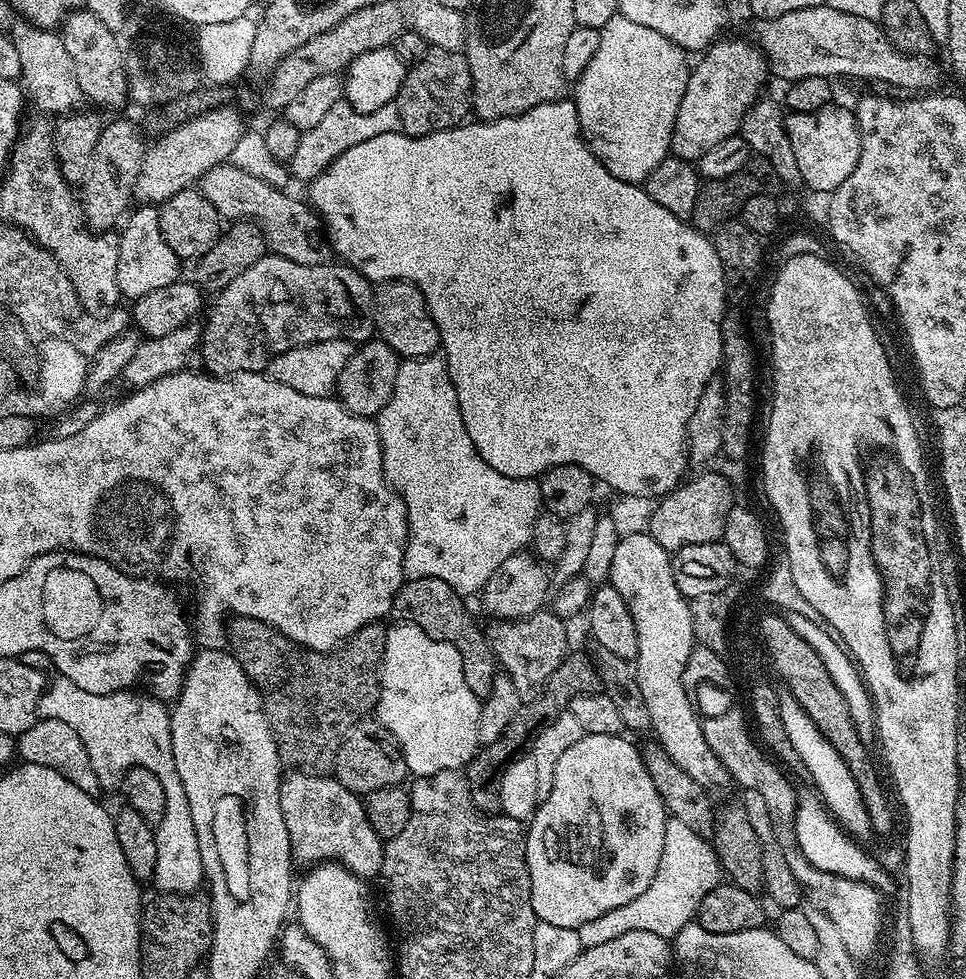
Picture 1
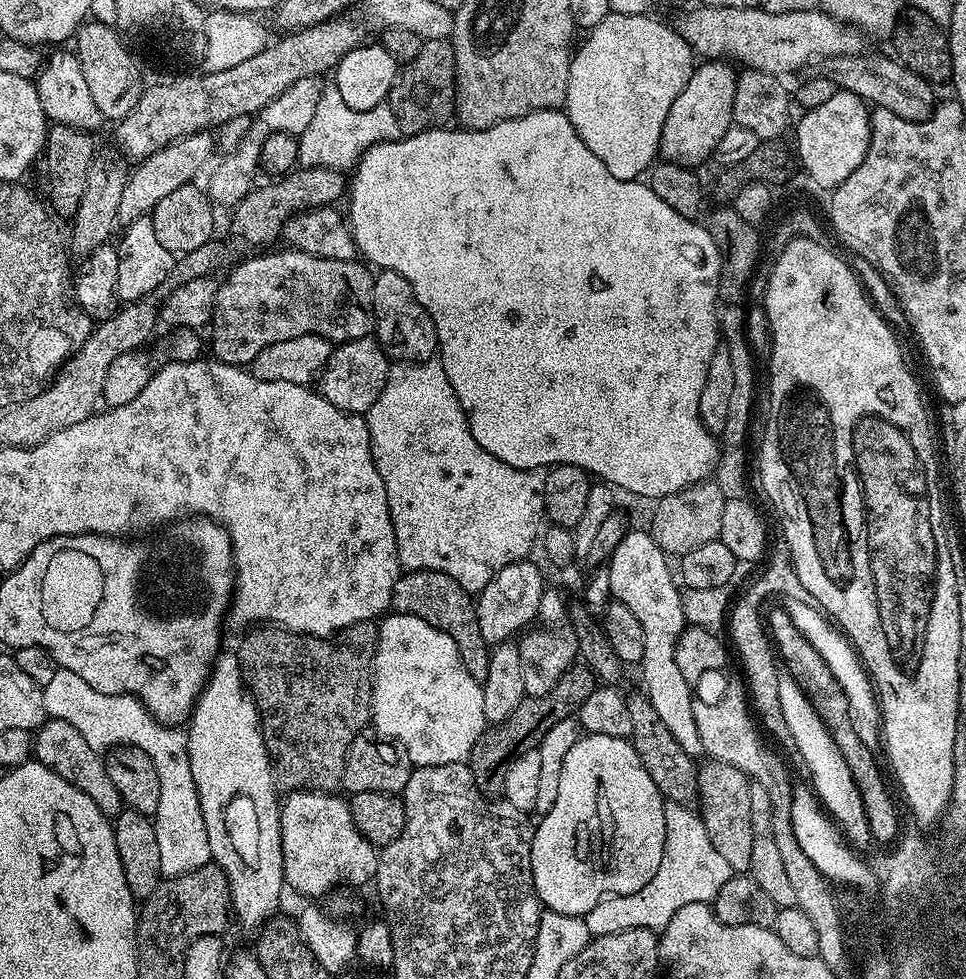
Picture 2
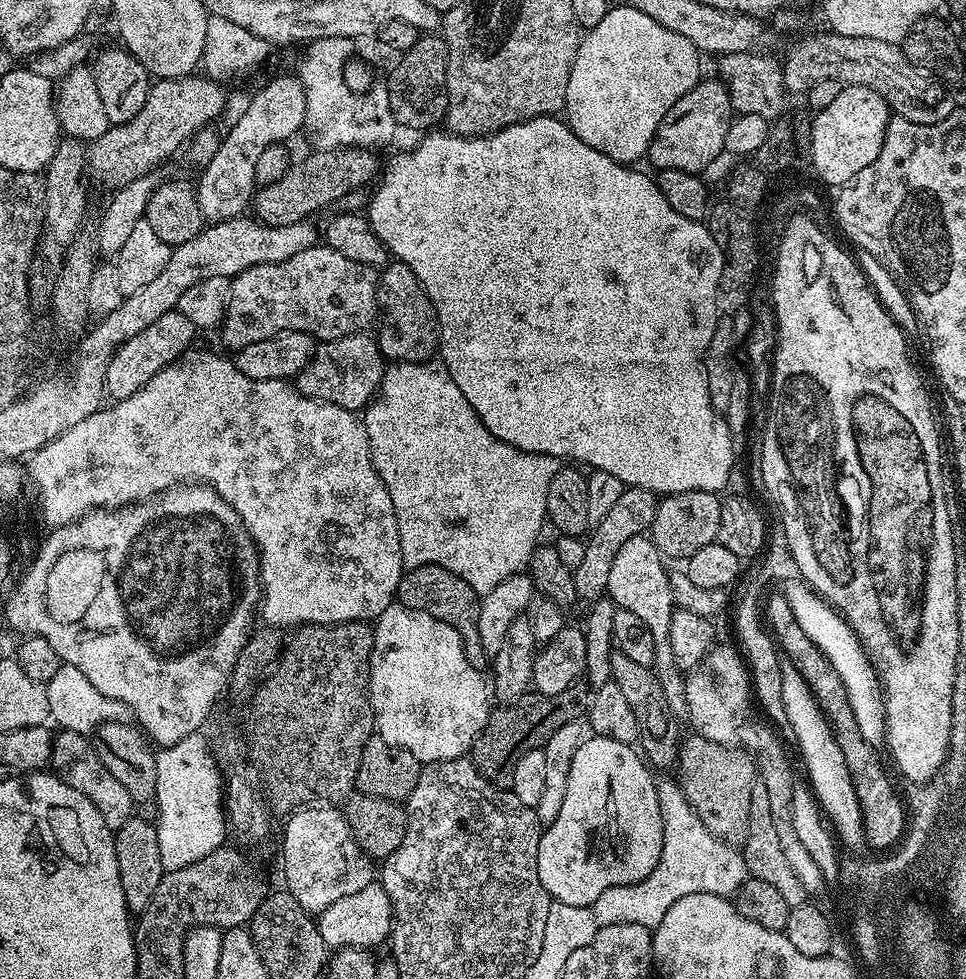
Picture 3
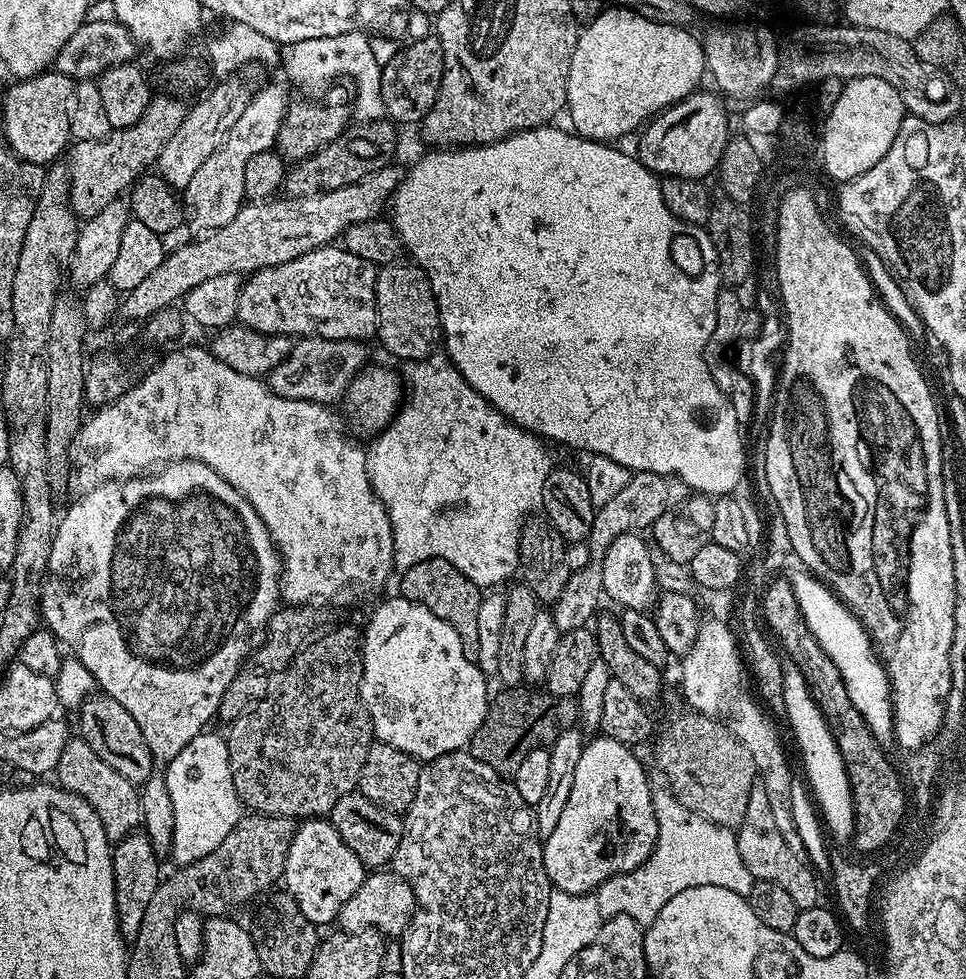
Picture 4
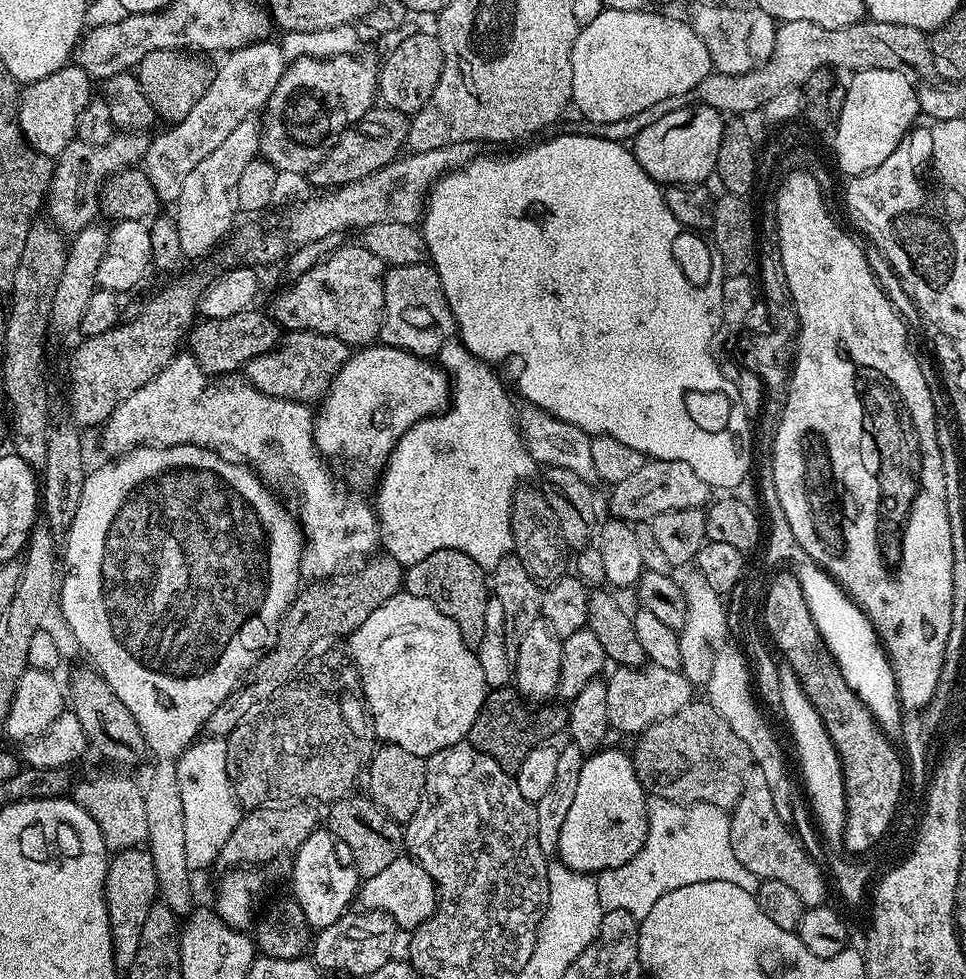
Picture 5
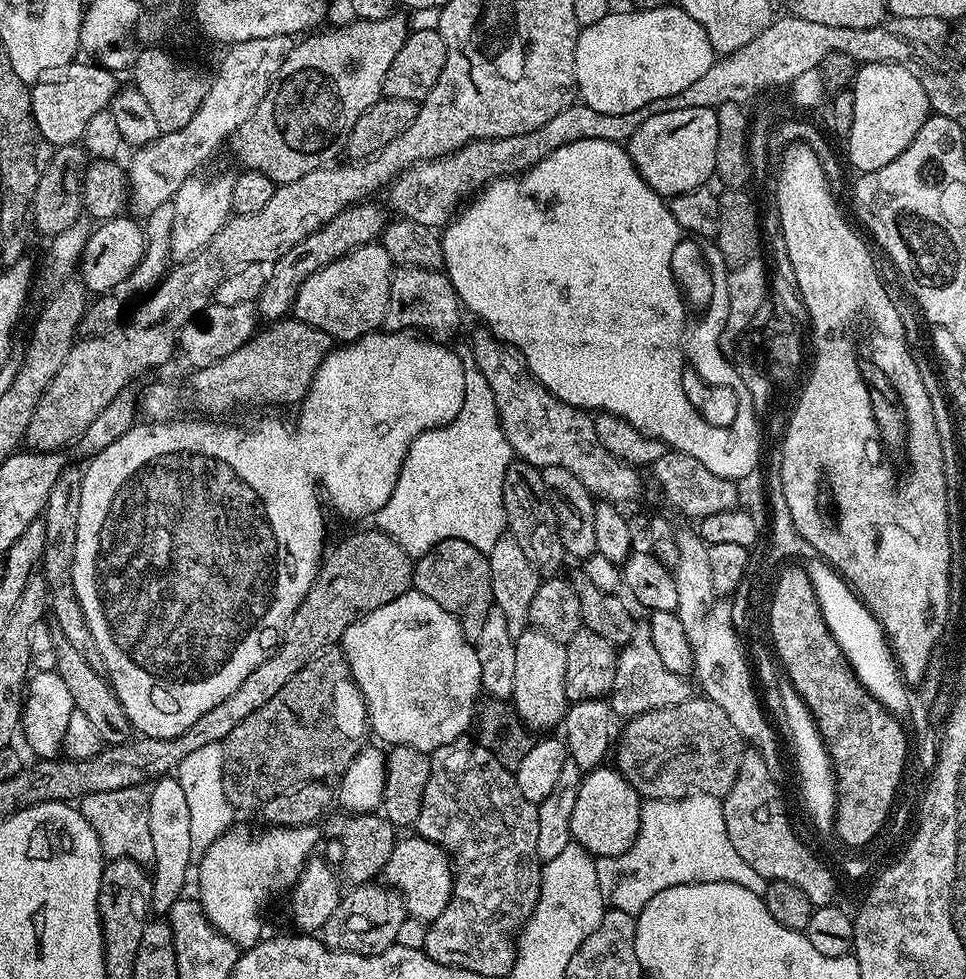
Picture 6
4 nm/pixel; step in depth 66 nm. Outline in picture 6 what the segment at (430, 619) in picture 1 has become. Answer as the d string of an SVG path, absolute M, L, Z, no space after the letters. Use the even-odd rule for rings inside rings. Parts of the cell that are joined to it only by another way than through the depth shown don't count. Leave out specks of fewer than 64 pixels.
M461 540L438 542L436 548L415 561L412 570L412 588L426 594L426 598L434 598L434 602L438 602L438 606L442 606L442 610L446 610L446 614L450 614L456 620L456 624L462 626L462 634L465 638L476 645L482 634L482 626L486 623L486 614L494 607L492 583L490 582L490 562L485 553L470 546L470 542Z

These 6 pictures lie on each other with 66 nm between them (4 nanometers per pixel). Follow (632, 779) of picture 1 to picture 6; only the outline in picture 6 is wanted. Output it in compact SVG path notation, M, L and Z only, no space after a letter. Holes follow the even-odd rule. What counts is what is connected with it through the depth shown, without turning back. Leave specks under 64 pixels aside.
M601 766L589 771L581 779L580 787L576 789L576 801L574 802L574 814L570 818L570 830L572 839L579 844L585 852L590 853L594 858L601 856L620 856L634 842L634 838L640 829L640 805L642 797L640 793L626 782L626 778L619 770L612 766Z

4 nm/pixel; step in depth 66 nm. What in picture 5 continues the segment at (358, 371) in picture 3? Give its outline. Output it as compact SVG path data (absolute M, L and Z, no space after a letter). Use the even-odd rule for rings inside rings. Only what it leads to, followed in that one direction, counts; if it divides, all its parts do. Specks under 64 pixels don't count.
M289 331L272 351L247 364L246 379L262 394L311 405L312 400L319 401L327 393L332 379L338 370L342 370L349 355L349 345L343 344L338 338L317 332Z

